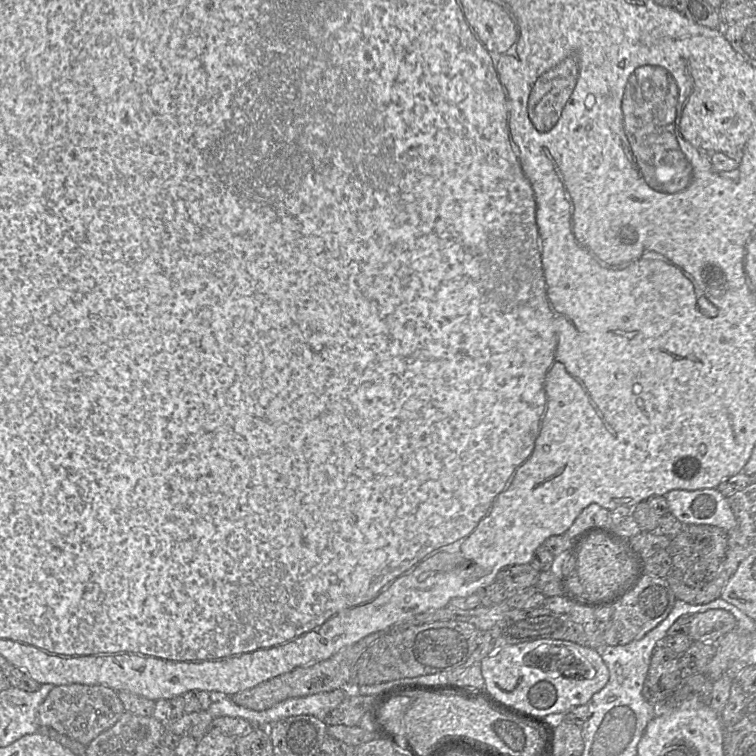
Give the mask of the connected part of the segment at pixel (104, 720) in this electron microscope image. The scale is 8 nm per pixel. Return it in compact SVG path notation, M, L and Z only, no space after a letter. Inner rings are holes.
M69 684L54 686L38 709L41 730L54 730L87 745L113 726L125 708L118 692L103 685Z

